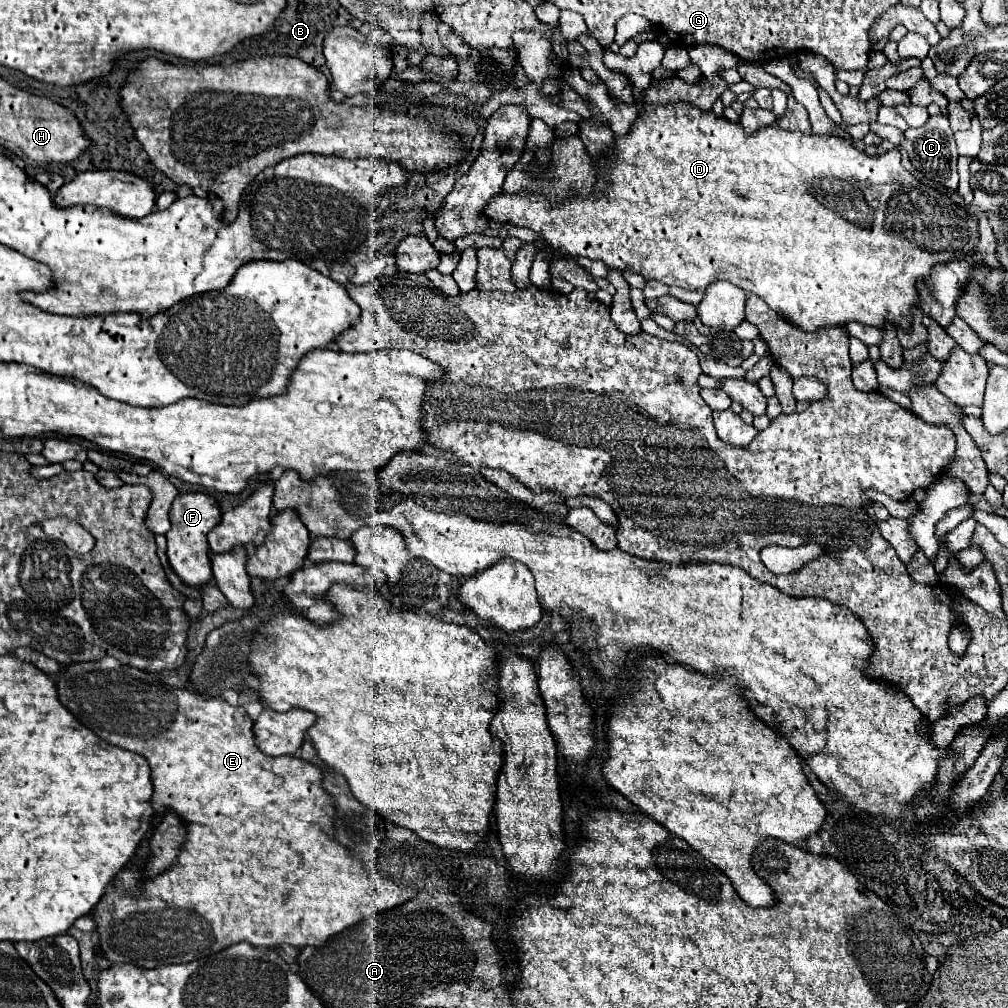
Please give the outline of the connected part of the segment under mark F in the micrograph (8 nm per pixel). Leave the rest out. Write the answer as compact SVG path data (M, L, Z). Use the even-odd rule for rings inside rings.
M187 493L181 497L175 497L171 513L171 529L165 533L167 537L167 557L173 567L173 571L179 575L179 579L195 589L201 589L201 585L207 585L213 577L211 571L211 559L209 559L209 545L207 545L207 533L221 521L219 507L213 497L203 493Z

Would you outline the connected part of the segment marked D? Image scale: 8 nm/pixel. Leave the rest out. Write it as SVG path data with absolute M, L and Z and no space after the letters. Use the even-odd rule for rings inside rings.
M675 103L675 105L645 105L645 111L639 113L637 123L633 123L629 135L615 137L615 149L609 155L609 161L603 161L599 169L595 169L599 177L609 179L607 195L583 201L567 201L559 209L549 209L549 203L543 201L541 195L497 195L487 207L485 215L501 221L513 223L519 227L529 227L543 235L549 243L551 251L559 251L567 257L589 257L603 261L607 267L623 271L629 269L633 273L643 275L645 279L655 279L665 285L675 285L687 291L705 291L715 281L731 281L743 291L751 291L759 295L773 311L785 317L789 323L803 331L819 331L823 327L845 327L847 321L857 321L869 327L879 327L891 323L901 329L911 329L911 309L919 305L919 293L915 285L931 273L935 265L945 265L947 261L963 261L969 255L975 255L975 247L979 243L979 219L967 213L965 207L953 203L945 193L917 181L907 169L901 165L901 153L891 149L881 155L867 155L865 151L857 151L855 145L845 137L835 135L803 135L799 131L785 131L779 125L771 125L759 129L753 135L745 135L743 127L731 123L727 119L717 119L711 111L701 113L695 105Z

